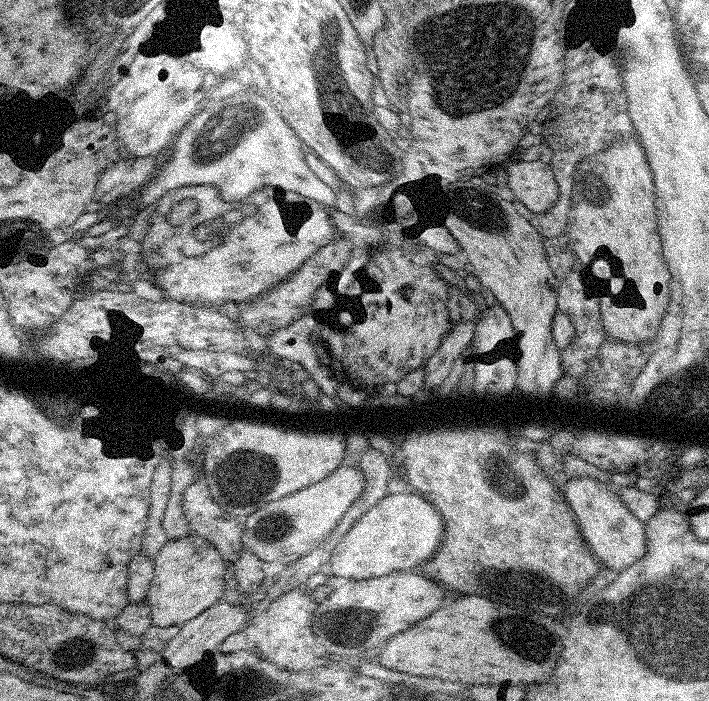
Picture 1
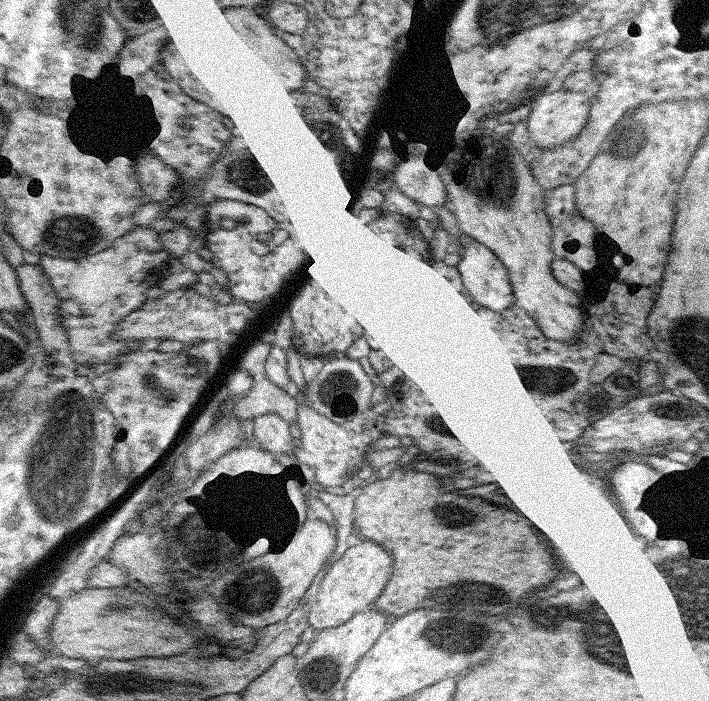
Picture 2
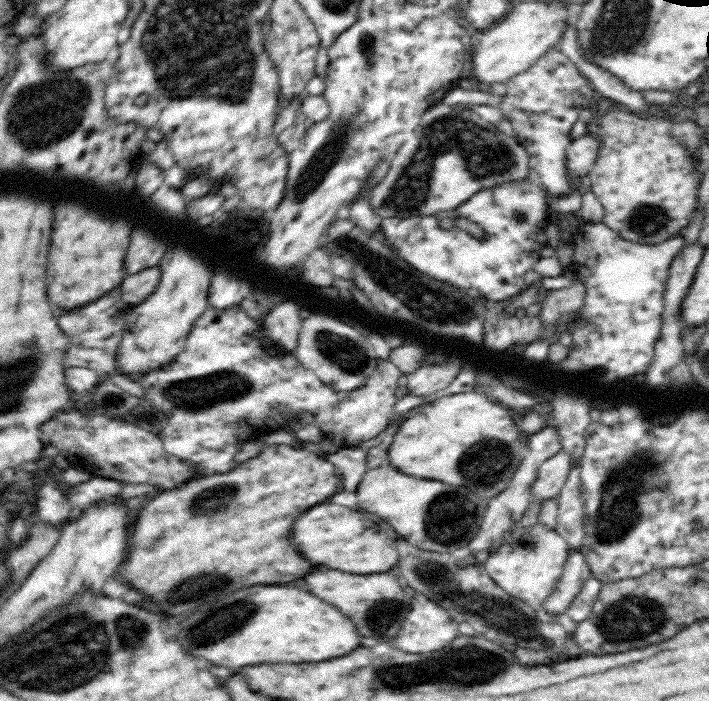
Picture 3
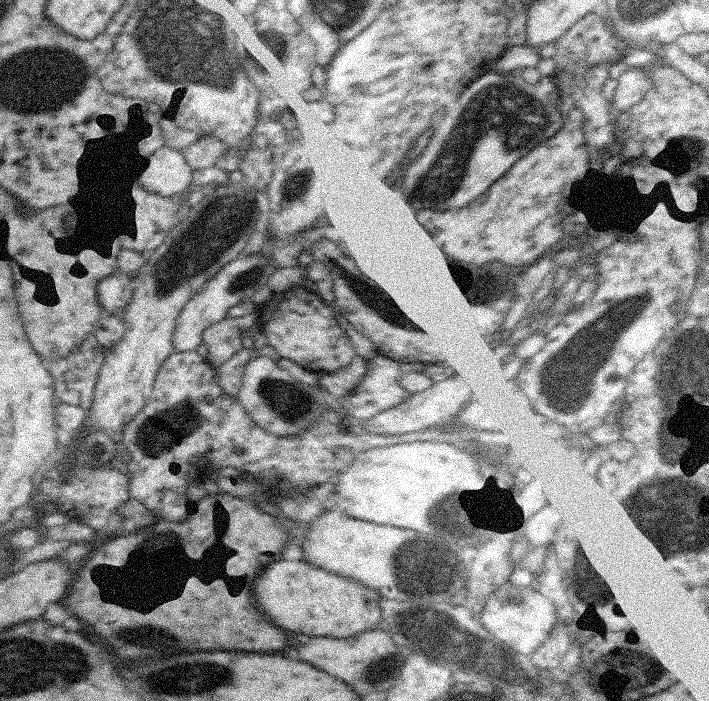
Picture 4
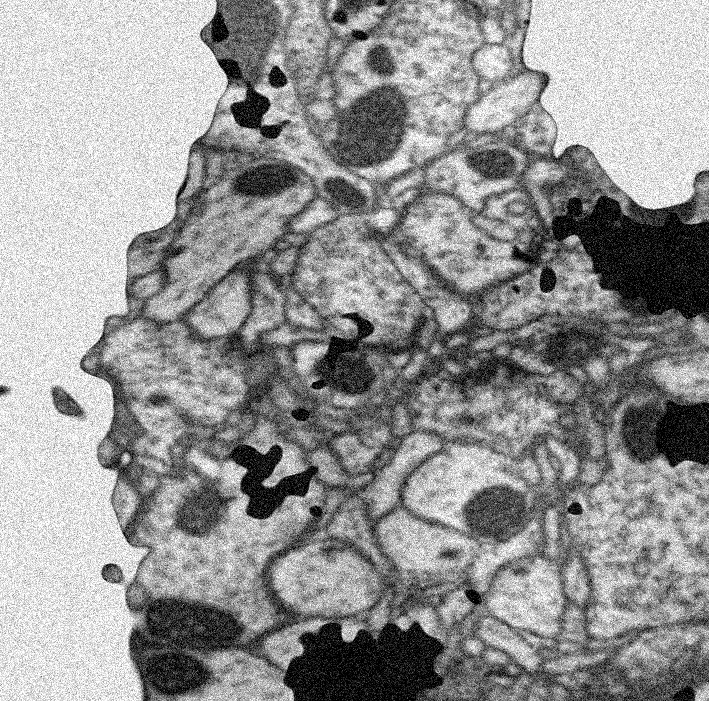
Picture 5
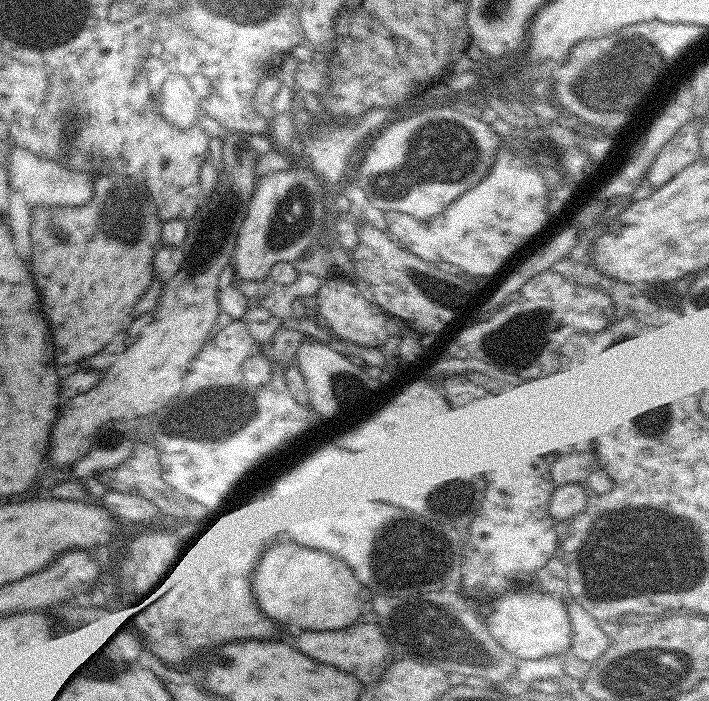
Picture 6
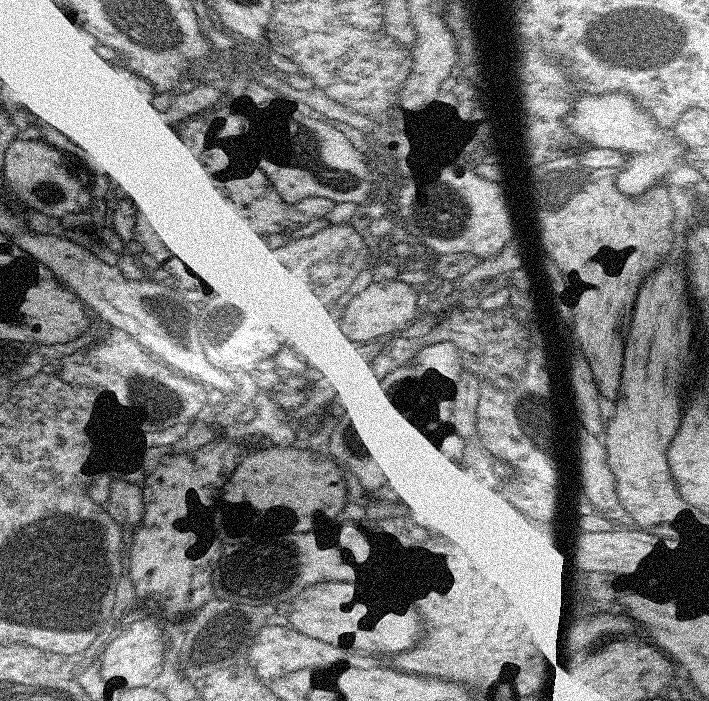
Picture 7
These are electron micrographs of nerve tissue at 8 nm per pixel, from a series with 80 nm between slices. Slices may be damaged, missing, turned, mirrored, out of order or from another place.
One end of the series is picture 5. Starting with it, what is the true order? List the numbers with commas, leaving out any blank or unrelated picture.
5, 1, 2, 3, 4, 6, 7

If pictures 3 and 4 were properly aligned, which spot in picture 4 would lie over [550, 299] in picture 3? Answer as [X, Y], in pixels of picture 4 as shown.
[586, 240]

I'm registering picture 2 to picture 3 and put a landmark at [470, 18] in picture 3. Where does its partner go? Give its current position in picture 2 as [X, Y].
[297, 24]

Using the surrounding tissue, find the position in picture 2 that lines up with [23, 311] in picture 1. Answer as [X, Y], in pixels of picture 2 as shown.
[75, 308]

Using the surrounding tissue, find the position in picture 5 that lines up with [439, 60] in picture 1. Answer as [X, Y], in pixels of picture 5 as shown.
[251, 34]

